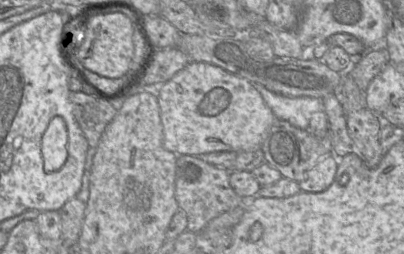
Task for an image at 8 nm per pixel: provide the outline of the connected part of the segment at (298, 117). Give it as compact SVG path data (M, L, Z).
M253 84L276 119L307 130L313 113L324 111L322 99L315 97L286 97L267 90L263 85Z

